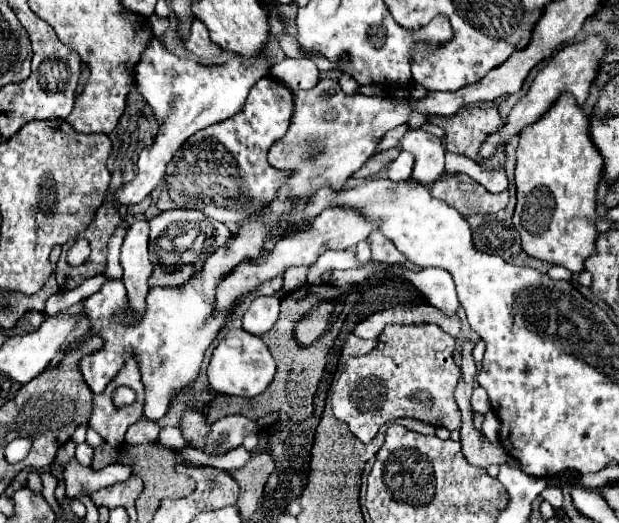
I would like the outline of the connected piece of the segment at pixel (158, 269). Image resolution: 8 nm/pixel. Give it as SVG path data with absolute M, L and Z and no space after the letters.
M169 209L149 219L149 255L153 261L153 275L149 277L149 287L175 287L183 285L191 279L193 271L197 271L203 261L217 249L217 245L225 245L231 237L231 231L209 219L203 211L197 209Z

